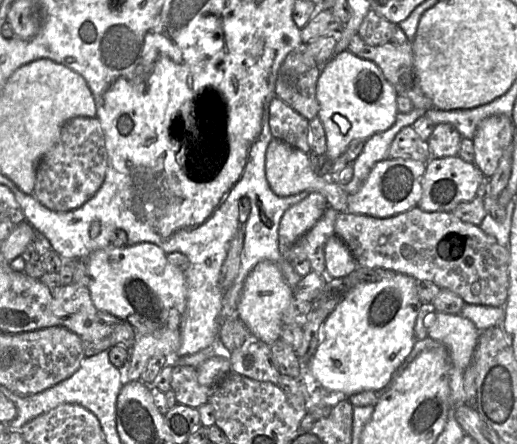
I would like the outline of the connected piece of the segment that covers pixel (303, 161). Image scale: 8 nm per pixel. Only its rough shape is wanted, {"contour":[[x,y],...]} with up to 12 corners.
{"contour":[[272,139],[265,177],[279,197],[322,194],[348,212],[349,195],[311,166],[309,153]]}

